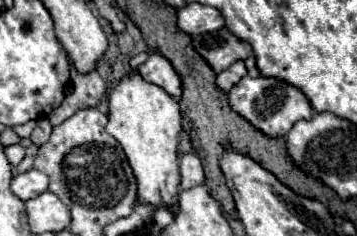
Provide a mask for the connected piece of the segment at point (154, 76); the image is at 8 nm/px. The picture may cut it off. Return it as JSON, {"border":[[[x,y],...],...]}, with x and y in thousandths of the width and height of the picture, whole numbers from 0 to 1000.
{"border":[[[429,220],[406,271],[389,280],[389,314],[429,356],[445,356],[462,390],[473,390],[490,424],[507,424],[513,339],[485,271],[445,220]]]}

